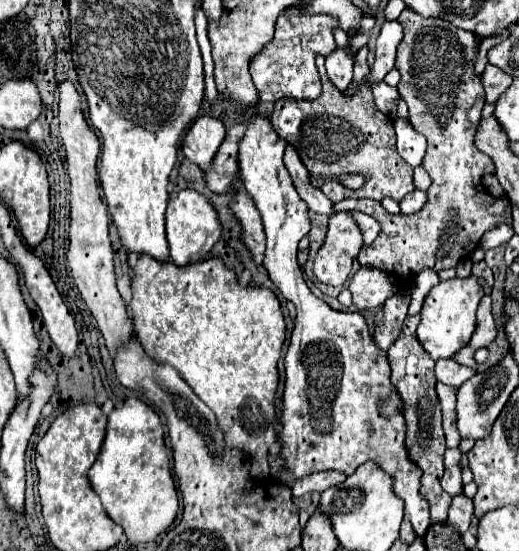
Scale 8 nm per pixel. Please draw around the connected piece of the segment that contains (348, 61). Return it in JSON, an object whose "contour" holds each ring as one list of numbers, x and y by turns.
{"contour":[[349,44,341,50,335,50,327,56,327,74,329,74,329,80,335,84,337,90,345,92,347,86,351,84,353,80,353,58,349,58,349,52,347,52]]}

